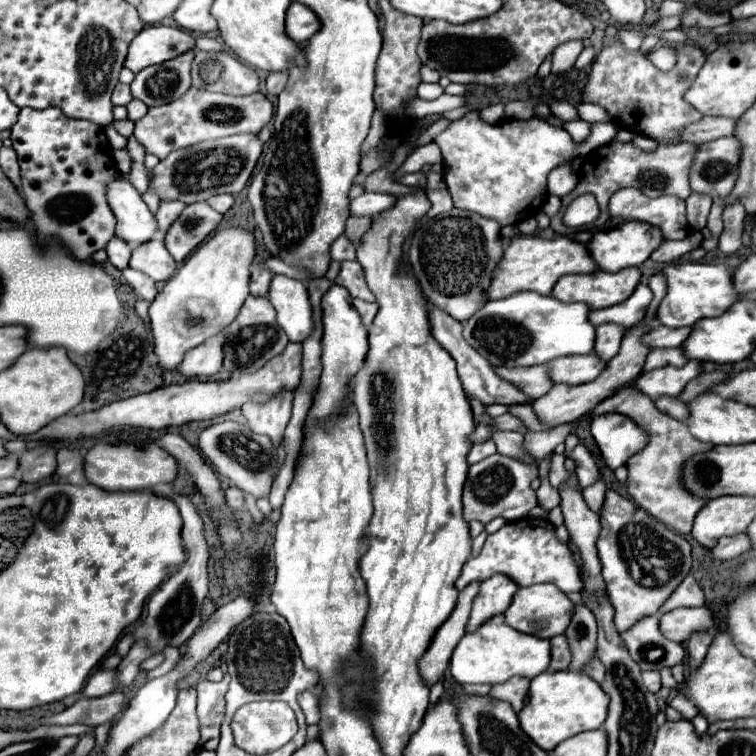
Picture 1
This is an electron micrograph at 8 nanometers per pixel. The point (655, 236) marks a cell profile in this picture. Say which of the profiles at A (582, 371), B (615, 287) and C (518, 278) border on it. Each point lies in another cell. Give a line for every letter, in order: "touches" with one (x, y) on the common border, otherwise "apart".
A: apart
B: touches (619, 269)
C: touches (592, 256)

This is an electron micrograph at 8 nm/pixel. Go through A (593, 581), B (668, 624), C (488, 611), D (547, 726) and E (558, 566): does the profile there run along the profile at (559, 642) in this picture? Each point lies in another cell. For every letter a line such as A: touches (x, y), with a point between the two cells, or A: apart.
A: apart
B: apart
C: apart
D: touches (558, 670)
E: apart

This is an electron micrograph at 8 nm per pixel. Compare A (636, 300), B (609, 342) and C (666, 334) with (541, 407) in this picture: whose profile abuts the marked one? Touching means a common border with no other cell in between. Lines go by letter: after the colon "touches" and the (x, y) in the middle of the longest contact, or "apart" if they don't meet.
A: touches (635, 324)
B: touches (619, 348)
C: touches (644, 336)

